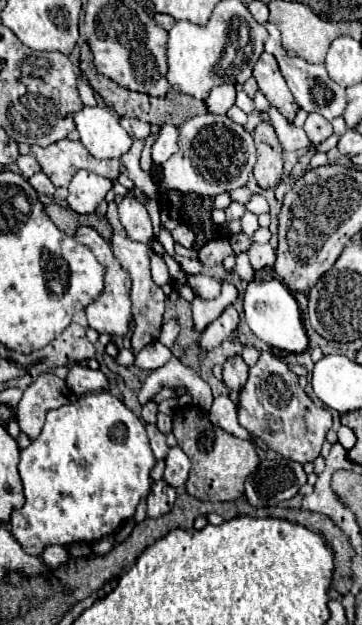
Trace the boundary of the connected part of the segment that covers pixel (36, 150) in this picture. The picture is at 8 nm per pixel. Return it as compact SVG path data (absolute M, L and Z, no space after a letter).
M61 139L49 147L31 147L31 155L37 159L41 171L51 179L55 187L67 187L71 177L81 171L93 171L105 179L115 181L119 175L119 159L95 159L83 147L81 141Z

